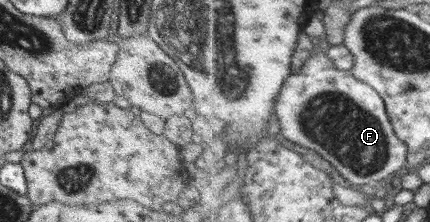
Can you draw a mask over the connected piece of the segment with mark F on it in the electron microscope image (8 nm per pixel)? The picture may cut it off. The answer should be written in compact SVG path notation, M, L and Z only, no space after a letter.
M319 42L300 70L287 77L274 110L280 135L295 145L315 151L352 187L385 182L387 177L404 171L409 147L395 135L383 97L350 70L335 68L326 47Z

